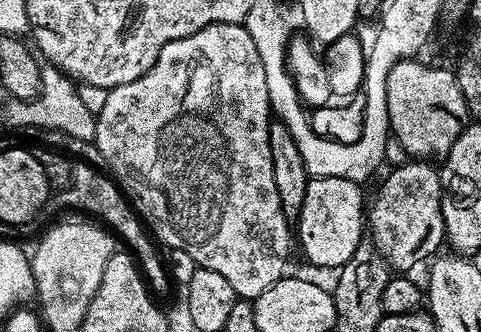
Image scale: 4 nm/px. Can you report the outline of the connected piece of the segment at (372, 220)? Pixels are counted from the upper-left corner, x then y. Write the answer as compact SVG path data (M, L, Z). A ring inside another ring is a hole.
M412 159L388 172L375 202L369 206L369 240L396 273L407 274L412 271L410 268L422 260L430 261L442 249L439 247L444 247L443 183L439 168L426 160Z

